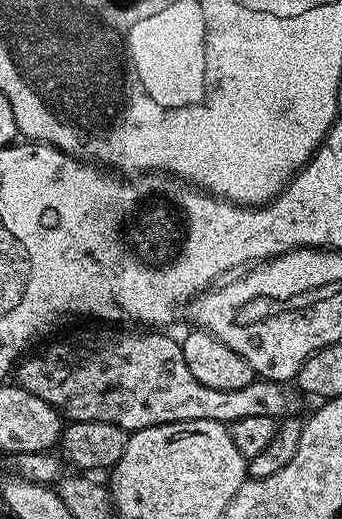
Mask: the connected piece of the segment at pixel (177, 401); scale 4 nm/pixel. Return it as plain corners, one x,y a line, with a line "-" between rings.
103,325
100,328
88,339
63,339
60,343
49,344
40,355
28,354
17,367
18,386
41,397
41,401
58,409
70,422
105,421
128,433
177,421
208,419
230,425
245,417
273,417
278,420
290,412
287,411
291,407
291,399
286,391
288,388
282,383
256,378
254,383
245,385
245,389
209,389
201,385
193,373
189,373
183,344
178,338
170,339
167,333
155,329
120,329
115,325

